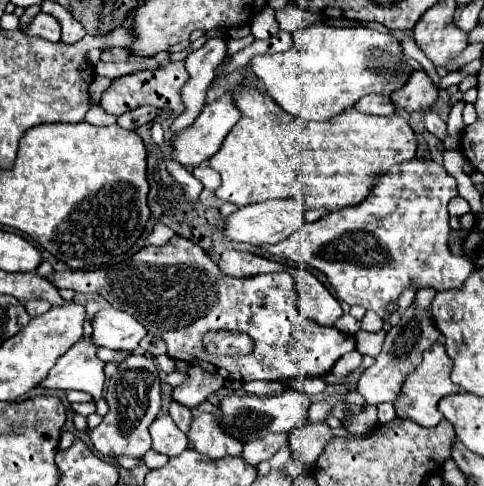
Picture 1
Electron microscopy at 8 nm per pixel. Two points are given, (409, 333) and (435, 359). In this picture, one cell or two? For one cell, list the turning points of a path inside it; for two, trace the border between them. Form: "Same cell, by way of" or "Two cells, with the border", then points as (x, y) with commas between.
Two cells, with the border (397, 398), (401, 392), (403, 381), (407, 378), (407, 375), (415, 371), (415, 367), (419, 366), (423, 353), (431, 350), (435, 343), (442, 340)

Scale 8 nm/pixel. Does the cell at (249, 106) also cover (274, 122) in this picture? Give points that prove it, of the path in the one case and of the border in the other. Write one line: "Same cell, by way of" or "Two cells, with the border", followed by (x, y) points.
Same cell, by way of (261, 118)

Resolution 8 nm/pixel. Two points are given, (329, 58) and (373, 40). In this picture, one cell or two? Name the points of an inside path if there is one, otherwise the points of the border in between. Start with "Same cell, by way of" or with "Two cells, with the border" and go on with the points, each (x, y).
Same cell, by way of (350, 52)

